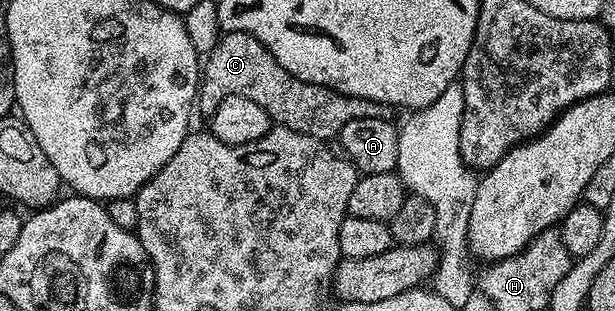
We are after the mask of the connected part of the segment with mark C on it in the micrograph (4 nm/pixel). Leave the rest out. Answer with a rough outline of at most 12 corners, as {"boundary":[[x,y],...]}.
{"boundary":[[221,34],[203,60],[199,114],[250,97],[273,124],[322,140],[386,103],[286,73],[262,41]]}

